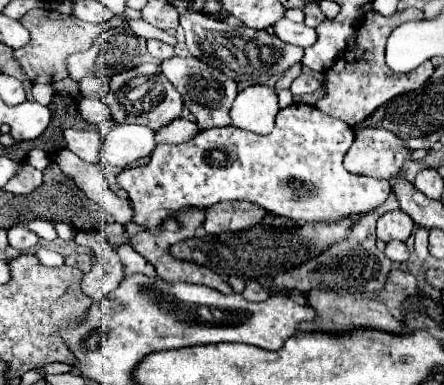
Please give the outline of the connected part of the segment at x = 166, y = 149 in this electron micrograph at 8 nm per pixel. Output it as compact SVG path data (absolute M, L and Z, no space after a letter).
M293 103L277 113L275 127L269 135L257 135L237 127L215 127L205 129L197 137L181 145L159 145L151 153L149 163L125 169L117 175L119 187L129 193L129 199L135 207L133 221L147 225L149 231L159 231L159 223L179 209L199 207L207 209L221 201L251 201L263 207L267 213L283 215L307 223L315 221L335 221L355 215L363 215L379 207L391 193L391 185L385 179L351 175L343 167L343 157L355 139L351 125L333 119L319 111L317 107Z

